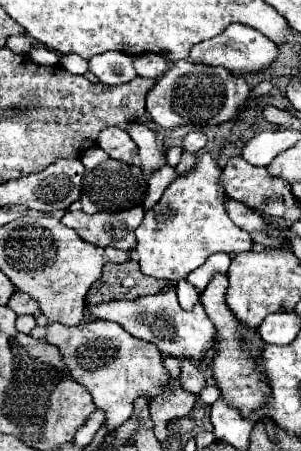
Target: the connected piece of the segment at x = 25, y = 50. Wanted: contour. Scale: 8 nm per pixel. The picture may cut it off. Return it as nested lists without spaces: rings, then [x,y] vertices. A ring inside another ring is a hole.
[[[11,36],[5,46],[7,46],[11,52],[23,56],[23,54],[29,54],[29,50],[31,50],[31,40],[29,40],[29,36]]]

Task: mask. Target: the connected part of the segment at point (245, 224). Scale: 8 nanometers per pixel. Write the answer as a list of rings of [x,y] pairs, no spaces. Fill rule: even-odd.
[[[231,198],[227,200],[227,212],[229,212],[231,220],[239,228],[243,228],[245,232],[255,232],[255,230],[265,232],[265,228],[269,226],[269,222],[259,212],[255,212],[255,210],[251,210],[251,208],[247,208],[247,206],[239,204],[237,200],[231,200]]]

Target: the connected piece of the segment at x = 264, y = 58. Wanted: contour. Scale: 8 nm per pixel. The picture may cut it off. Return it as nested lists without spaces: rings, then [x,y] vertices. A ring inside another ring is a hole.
[[[231,24],[227,26],[227,30],[223,30],[223,34],[207,40],[207,42],[199,42],[191,48],[189,52],[189,60],[195,64],[207,64],[207,66],[223,66],[225,70],[229,70],[231,74],[255,74],[255,72],[263,72],[267,70],[275,60],[277,60],[277,46],[263,34],[259,34],[257,30],[251,30],[249,26],[239,26],[239,24]]]

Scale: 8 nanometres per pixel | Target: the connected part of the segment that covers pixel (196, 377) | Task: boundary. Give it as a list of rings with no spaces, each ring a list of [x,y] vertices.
[[[183,360],[181,362],[179,382],[181,382],[181,388],[187,390],[187,392],[191,392],[191,394],[199,394],[201,388],[207,384],[205,378],[203,378],[203,374],[195,366],[195,362],[191,362],[191,360]]]

